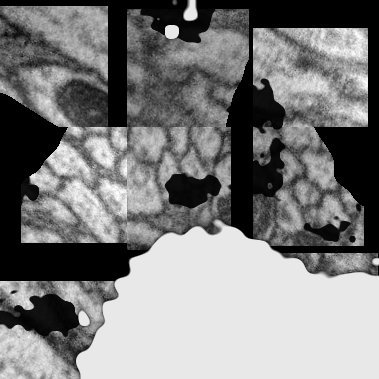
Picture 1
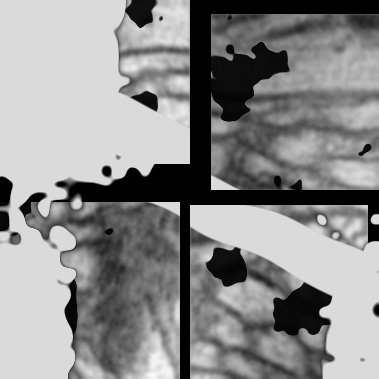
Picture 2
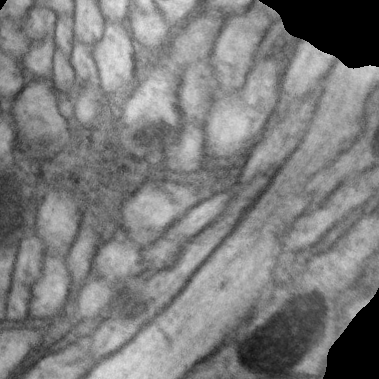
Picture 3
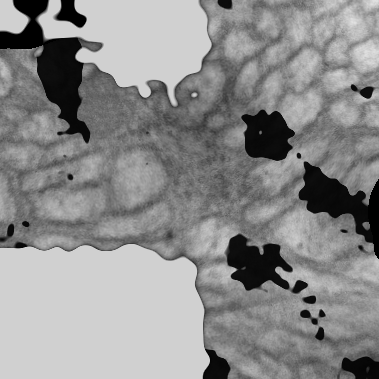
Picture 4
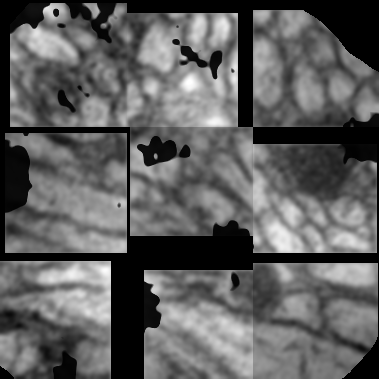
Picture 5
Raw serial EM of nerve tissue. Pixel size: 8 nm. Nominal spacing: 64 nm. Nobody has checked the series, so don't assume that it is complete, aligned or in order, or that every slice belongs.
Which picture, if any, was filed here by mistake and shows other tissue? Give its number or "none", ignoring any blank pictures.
none

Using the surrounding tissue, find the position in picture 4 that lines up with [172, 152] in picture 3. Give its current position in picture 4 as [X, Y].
[249, 210]

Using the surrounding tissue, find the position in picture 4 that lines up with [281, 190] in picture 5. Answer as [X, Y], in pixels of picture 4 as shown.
[118, 150]

